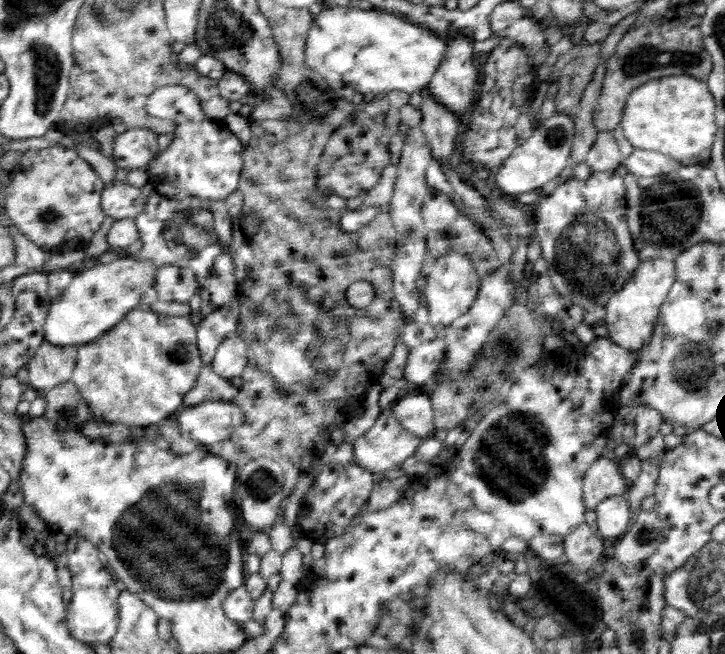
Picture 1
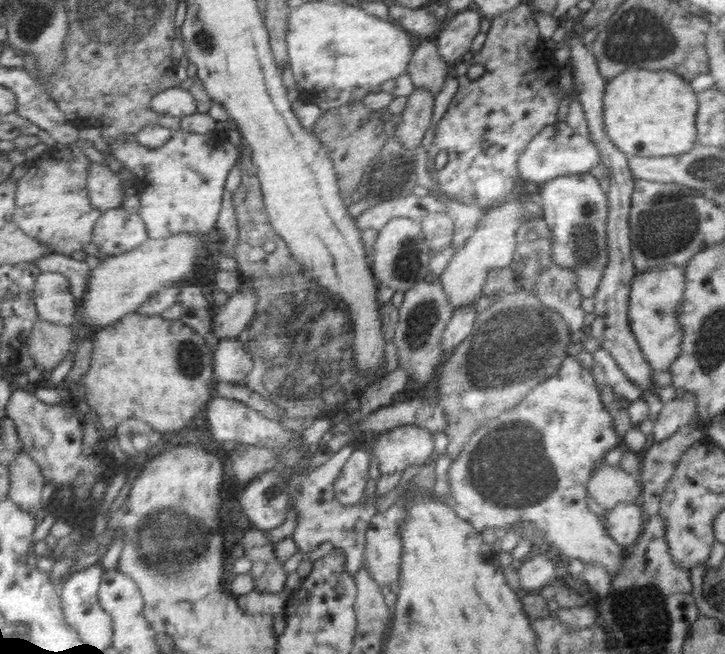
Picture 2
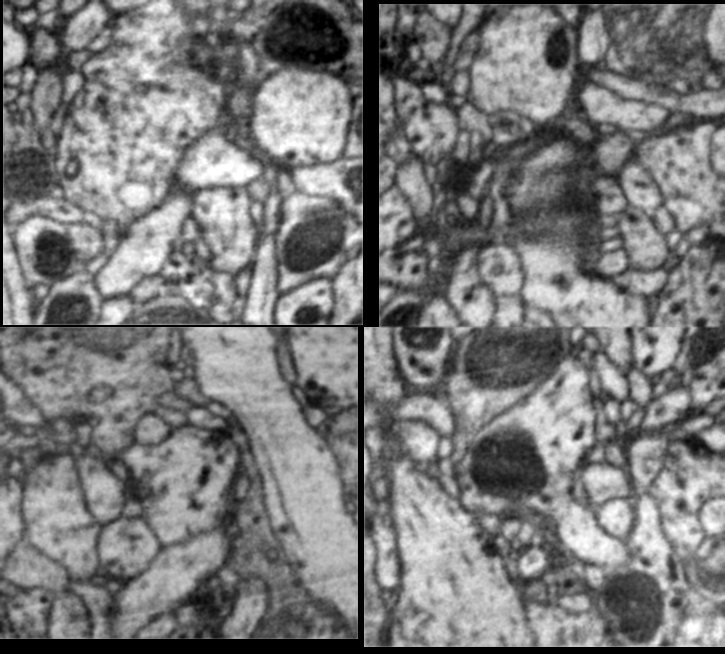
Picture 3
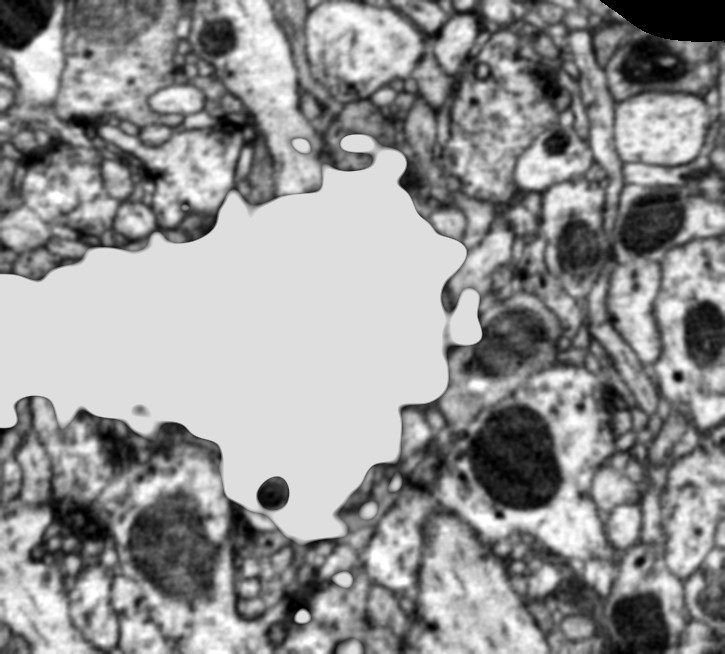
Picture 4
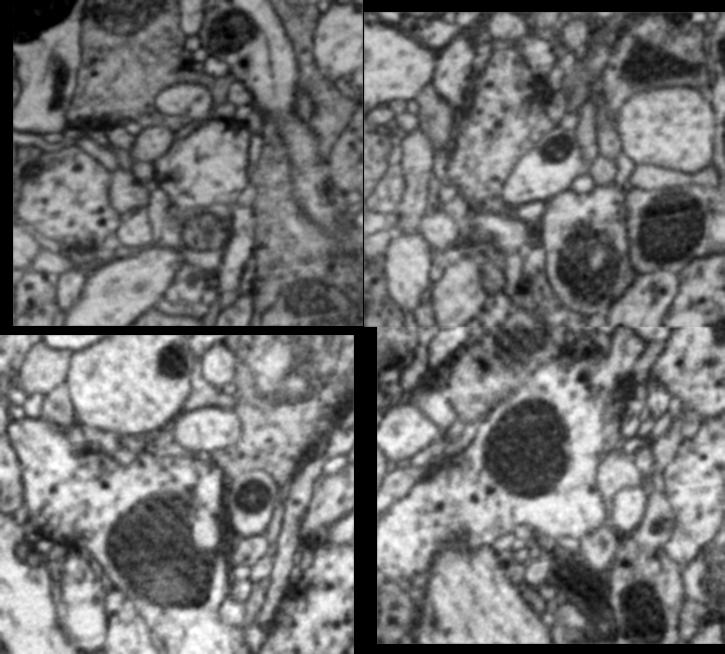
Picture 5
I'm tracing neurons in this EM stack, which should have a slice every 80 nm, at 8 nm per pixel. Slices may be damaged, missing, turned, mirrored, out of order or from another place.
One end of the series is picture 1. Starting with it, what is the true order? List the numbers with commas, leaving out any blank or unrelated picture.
1, 5, 4, 2, 3

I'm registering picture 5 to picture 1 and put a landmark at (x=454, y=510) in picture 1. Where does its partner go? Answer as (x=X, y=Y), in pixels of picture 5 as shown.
(x=468, y=499)

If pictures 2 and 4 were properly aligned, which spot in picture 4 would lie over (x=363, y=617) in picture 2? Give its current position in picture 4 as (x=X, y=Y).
(x=371, y=623)

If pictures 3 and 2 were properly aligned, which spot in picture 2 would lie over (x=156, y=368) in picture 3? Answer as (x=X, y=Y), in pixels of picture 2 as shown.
(x=162, y=67)

